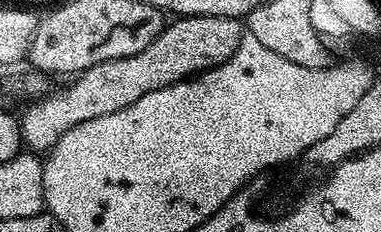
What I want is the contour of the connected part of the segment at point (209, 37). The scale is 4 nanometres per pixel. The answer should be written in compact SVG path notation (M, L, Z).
M176 17L171 20L142 49L142 53L134 53L134 57L122 57L114 61L102 61L102 65L94 65L81 71L65 91L45 94L32 101L19 116L20 132L24 138L24 147L32 153L44 153L74 125L82 121L90 121L90 117L106 117L106 113L118 113L118 109L126 109L126 105L134 105L146 93L154 93L154 89L169 87L190 79L194 75L209 71L212 67L222 65L236 52L242 38L241 20L230 17Z

